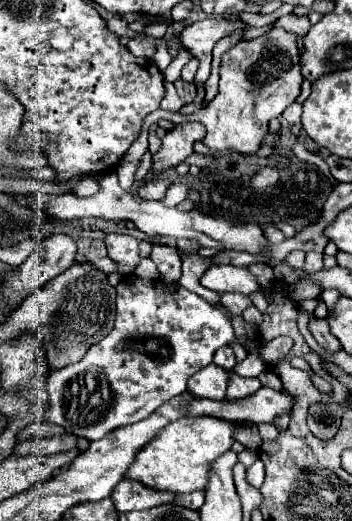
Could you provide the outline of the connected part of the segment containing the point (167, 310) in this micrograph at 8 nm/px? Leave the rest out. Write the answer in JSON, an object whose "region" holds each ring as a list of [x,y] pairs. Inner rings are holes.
{"region":[[[129,274],[117,286],[117,312],[113,330],[101,342],[93,344],[77,364],[51,372],[47,378],[49,410],[41,412],[39,420],[59,424],[67,432],[87,440],[99,440],[111,430],[145,420],[145,416],[151,416],[153,410],[165,404],[165,400],[185,392],[187,380],[213,362],[213,352],[217,352],[217,348],[231,342],[239,342],[231,320],[201,296],[191,292],[187,302],[181,304],[177,302],[173,284],[165,284],[161,278],[145,280]]]}

